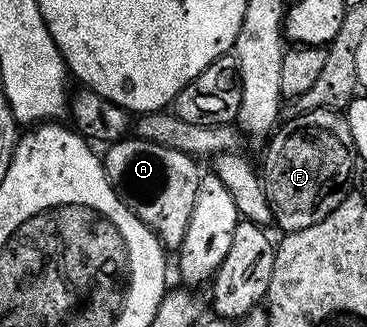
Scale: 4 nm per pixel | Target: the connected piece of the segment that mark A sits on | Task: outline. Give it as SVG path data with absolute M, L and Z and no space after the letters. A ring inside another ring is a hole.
M137 138L115 140L105 152L106 176L122 201L158 233L167 249L177 249L184 238L188 218L192 218L192 206L196 206L199 161L180 150L168 150L168 146L156 146L156 142Z

